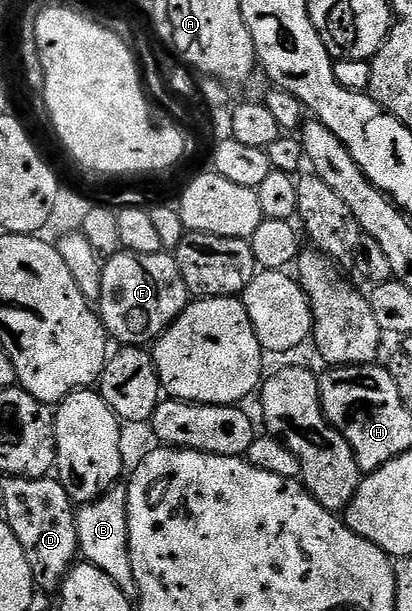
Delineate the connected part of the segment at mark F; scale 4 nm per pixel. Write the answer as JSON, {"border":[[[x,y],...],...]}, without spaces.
{"border":[[[169,251],[156,254],[117,252],[102,264],[100,298],[96,311],[107,333],[122,346],[150,346],[165,332],[192,297],[180,274],[177,259]]]}

